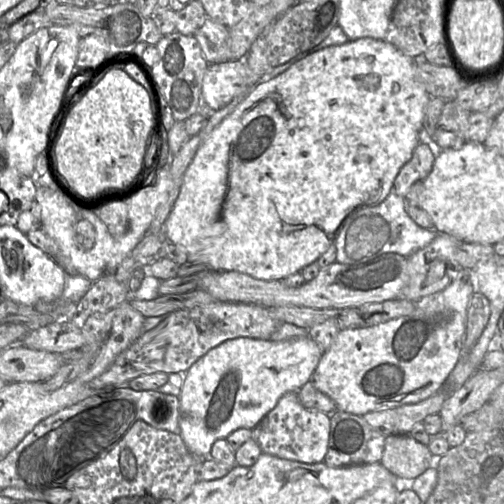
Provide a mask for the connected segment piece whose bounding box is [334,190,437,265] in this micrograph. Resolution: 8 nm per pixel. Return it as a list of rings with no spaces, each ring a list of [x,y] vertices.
[[[391,190],[380,204],[363,207],[344,222],[334,240],[336,262],[344,265],[361,265],[386,254],[409,257],[430,244],[436,235],[434,227],[424,229],[410,219],[406,212],[405,198]]]

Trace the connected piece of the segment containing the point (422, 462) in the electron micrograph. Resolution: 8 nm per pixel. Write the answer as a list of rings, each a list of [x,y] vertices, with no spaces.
[[[393,434],[386,436],[380,463],[398,478],[400,487],[406,487],[436,460],[427,445],[409,434]]]

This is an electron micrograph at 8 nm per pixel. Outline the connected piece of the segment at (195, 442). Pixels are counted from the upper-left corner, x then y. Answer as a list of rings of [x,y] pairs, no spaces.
[[[309,335],[276,341],[240,337],[210,350],[183,375],[177,397],[180,436],[187,448],[197,458],[206,459],[216,440],[226,438],[240,428],[255,428],[284,394],[296,392],[309,382],[323,354],[324,351]]]

